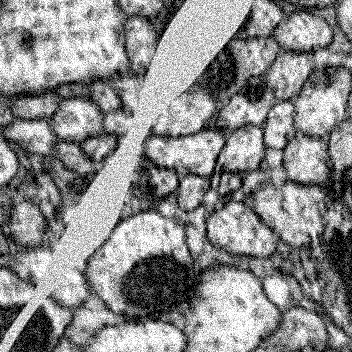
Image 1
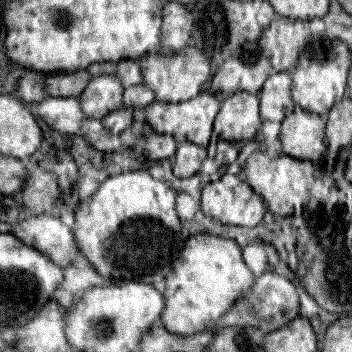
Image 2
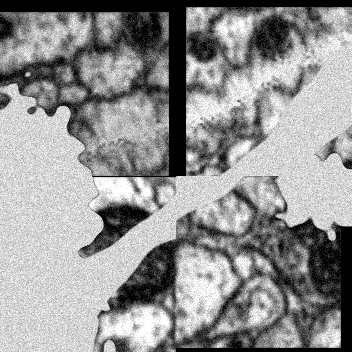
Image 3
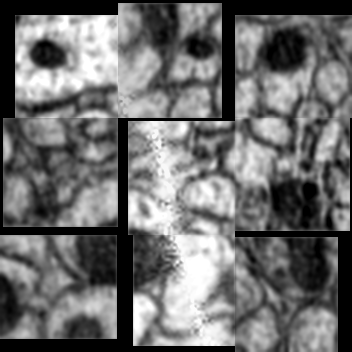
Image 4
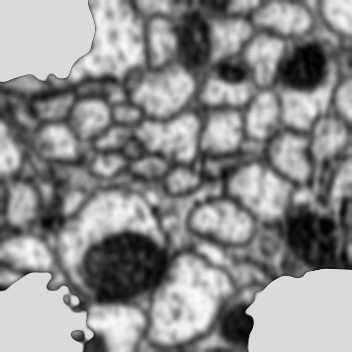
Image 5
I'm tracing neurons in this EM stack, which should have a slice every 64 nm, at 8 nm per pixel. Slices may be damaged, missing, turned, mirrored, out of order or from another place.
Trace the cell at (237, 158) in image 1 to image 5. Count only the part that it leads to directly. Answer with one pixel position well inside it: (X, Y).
(222, 135)

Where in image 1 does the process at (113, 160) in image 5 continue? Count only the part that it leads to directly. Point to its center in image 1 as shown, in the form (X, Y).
(69, 156)

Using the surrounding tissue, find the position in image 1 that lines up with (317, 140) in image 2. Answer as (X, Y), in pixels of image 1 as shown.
(321, 163)

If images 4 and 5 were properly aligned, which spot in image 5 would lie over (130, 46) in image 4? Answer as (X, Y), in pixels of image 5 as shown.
(164, 69)

